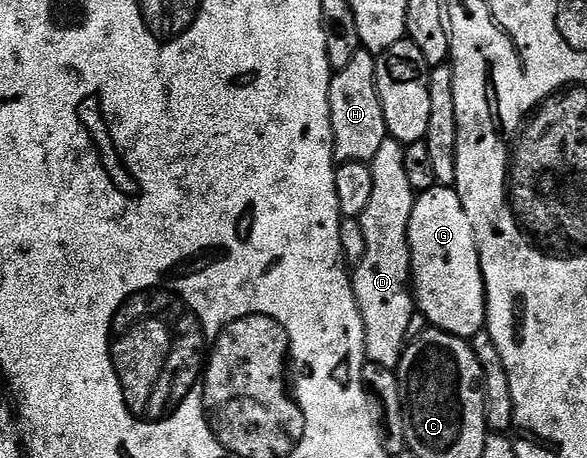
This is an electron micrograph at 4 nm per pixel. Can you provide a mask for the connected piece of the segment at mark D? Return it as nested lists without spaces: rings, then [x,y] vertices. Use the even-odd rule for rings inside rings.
[[[387,138],[377,149],[377,157],[369,164],[373,173],[373,194],[361,216],[363,223],[363,260],[353,271],[355,300],[365,329],[365,353],[367,363],[375,363],[390,371],[398,368],[405,348],[406,334],[411,319],[417,313],[413,298],[411,277],[411,250],[407,240],[409,221],[413,213],[417,193],[409,185],[405,174],[404,144]]]

